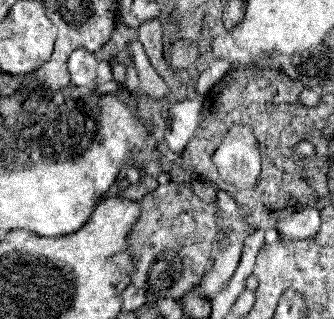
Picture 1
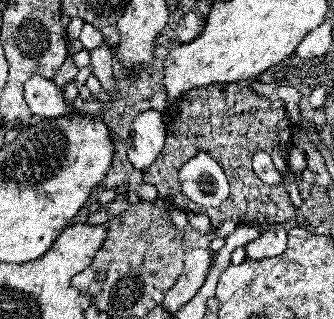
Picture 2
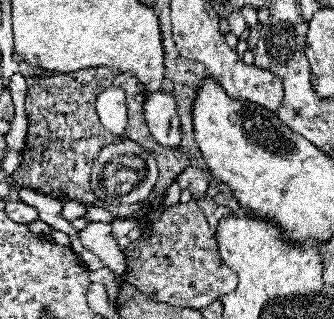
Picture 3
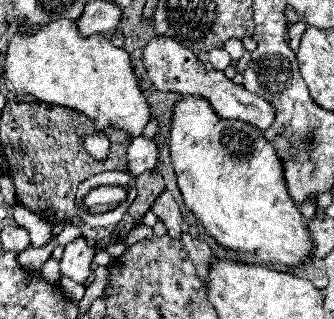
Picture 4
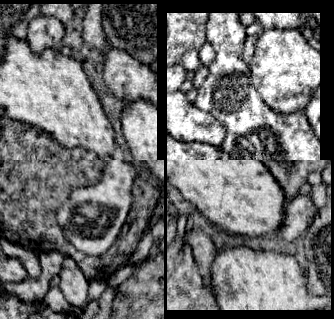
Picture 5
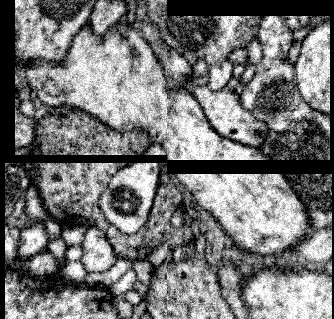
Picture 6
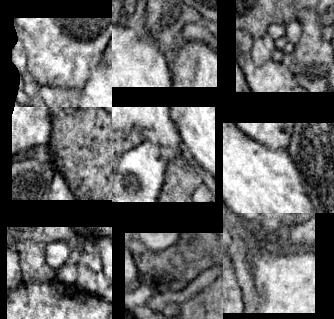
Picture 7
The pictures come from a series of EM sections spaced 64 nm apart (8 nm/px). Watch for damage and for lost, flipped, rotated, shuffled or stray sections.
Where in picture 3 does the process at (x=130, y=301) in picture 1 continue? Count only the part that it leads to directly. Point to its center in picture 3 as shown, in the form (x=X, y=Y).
(x=214, y=313)

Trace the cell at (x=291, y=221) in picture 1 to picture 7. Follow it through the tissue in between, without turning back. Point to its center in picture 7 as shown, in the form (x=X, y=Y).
(x=56, y=254)

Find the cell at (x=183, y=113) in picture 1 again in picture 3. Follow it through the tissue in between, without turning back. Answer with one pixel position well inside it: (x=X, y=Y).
(x=159, y=109)

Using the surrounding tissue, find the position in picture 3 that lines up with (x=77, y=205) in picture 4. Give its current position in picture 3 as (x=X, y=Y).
(x=94, y=186)

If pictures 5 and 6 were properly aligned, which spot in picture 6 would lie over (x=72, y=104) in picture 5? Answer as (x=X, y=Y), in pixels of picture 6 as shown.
(x=131, y=79)

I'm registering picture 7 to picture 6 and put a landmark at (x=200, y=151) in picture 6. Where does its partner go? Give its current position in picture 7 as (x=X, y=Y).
(x=229, y=157)

